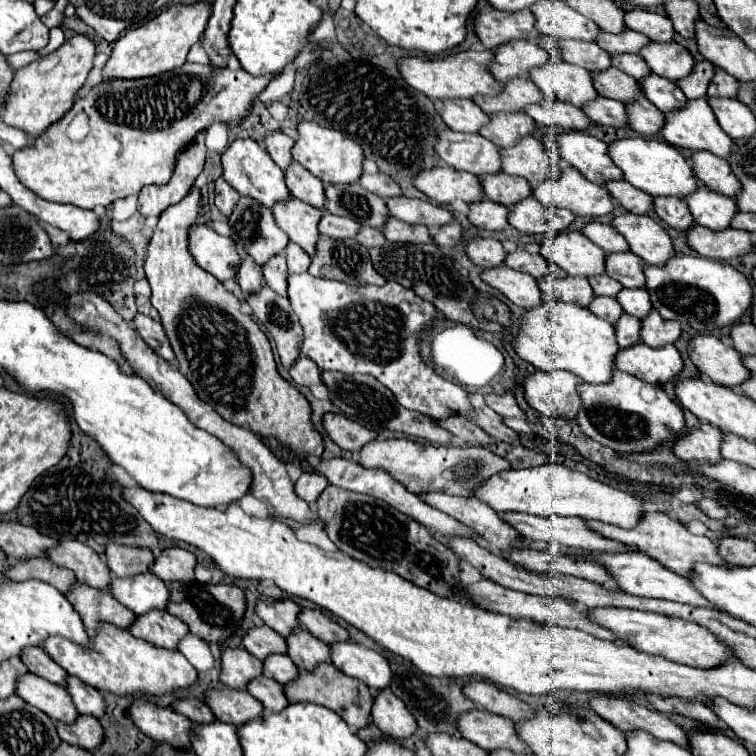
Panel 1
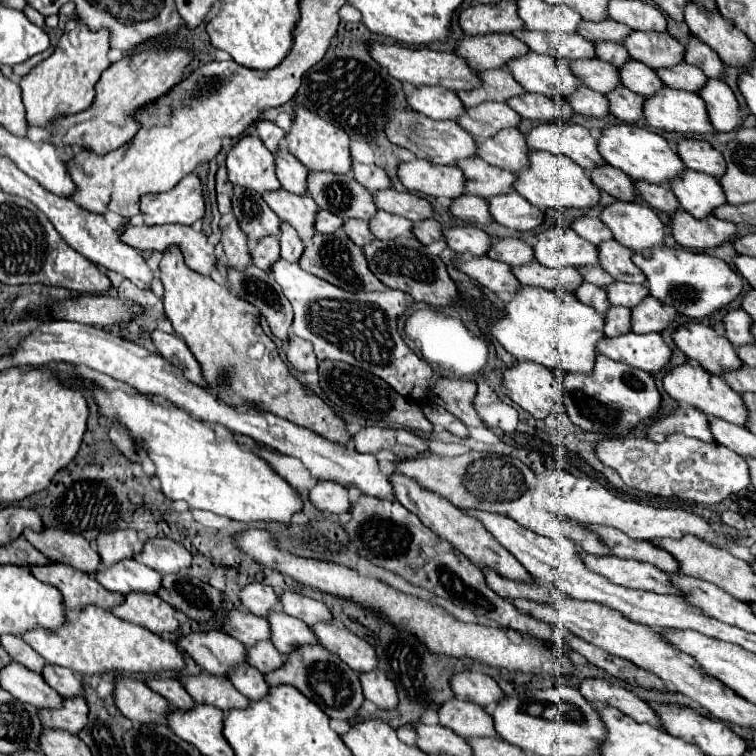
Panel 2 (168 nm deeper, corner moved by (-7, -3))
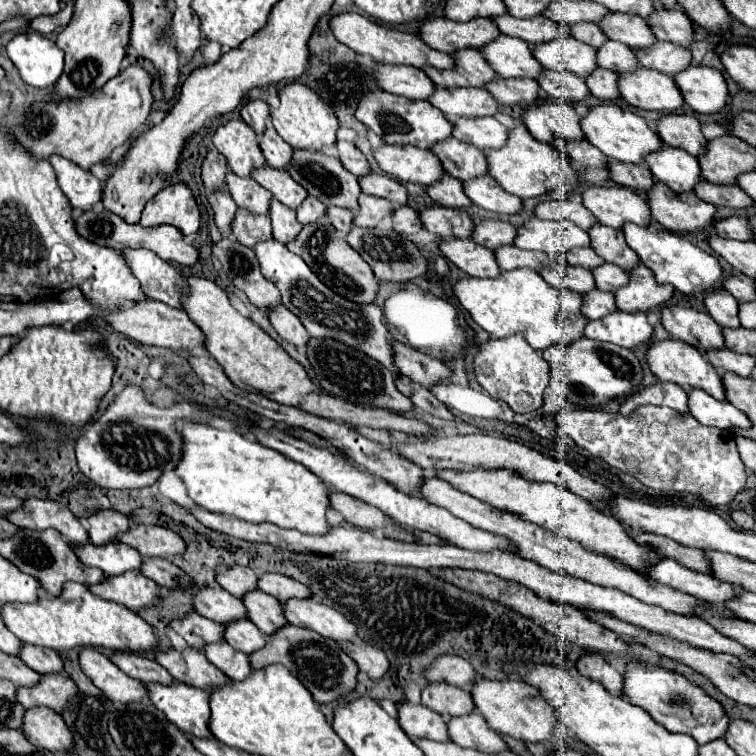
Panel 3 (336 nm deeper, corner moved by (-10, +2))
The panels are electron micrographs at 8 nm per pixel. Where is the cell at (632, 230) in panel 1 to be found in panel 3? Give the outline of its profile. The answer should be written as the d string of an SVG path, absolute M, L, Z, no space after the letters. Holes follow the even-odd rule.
M594 186L584 190L582 204L590 208L590 212L598 218L600 224L610 228L622 230L626 222L634 222L638 226L650 226L652 222L648 202L644 200L644 196L640 196L630 188Z

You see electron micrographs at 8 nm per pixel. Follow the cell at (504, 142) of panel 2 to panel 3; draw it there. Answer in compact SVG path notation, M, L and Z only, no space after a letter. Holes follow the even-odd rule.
M484 116L480 120L456 120L454 138L466 144L472 144L484 152L490 152L506 146L508 128L490 116L488 118Z

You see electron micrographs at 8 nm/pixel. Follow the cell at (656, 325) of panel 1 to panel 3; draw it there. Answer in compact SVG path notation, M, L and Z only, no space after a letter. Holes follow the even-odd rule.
M642 264L630 272L630 282L626 288L614 294L618 310L622 312L648 312L652 308L664 306L674 296L674 288L670 284L656 284L652 272Z

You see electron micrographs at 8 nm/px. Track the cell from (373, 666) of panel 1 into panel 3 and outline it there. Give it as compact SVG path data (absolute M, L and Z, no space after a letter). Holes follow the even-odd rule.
M288 600L288 604L284 604L284 612L290 624L320 632L320 636L334 642L346 644L358 638L356 626L344 614L324 604L316 604L314 600Z

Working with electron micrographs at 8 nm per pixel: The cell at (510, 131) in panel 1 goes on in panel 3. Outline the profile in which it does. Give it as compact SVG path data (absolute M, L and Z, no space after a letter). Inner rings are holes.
M436 88L436 96L432 96L432 100L428 100L428 102L432 102L448 118L454 118L454 120L458 120L458 118L494 116L498 112L498 108L500 108L496 98L488 90L484 90L484 88L480 88L480 90L478 88L470 88L470 90L468 88L458 88L458 90L454 90L454 88Z

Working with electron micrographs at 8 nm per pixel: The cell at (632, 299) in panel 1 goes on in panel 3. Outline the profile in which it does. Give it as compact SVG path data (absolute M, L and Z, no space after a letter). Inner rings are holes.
M602 264L600 268L594 268L592 274L596 280L596 288L604 292L616 292L618 288L624 288L628 284L628 274L614 264Z

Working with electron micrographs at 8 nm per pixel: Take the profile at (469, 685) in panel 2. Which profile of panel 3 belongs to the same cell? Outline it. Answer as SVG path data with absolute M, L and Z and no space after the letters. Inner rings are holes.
M442 656L436 660L436 664L432 664L432 668L428 668L424 676L430 682L446 682L458 688L472 688L478 678L472 664L458 656Z

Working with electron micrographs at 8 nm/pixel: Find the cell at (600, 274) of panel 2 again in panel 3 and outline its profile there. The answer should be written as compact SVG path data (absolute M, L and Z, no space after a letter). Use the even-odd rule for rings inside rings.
M576 248L574 252L566 252L564 260L570 266L582 266L582 268L588 268L588 270L594 270L594 268L604 264L604 260L592 248Z

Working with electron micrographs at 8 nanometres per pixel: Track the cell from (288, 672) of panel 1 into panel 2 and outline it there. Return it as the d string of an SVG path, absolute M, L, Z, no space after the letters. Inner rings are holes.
M259 641L247 647L247 663L257 667L261 673L269 673L283 665L283 655L273 647L271 641Z

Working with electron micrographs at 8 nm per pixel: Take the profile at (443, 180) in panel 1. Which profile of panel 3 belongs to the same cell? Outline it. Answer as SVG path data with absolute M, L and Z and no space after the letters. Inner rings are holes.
M386 144L374 150L374 158L386 174L400 182L432 186L444 176L438 156L434 152L424 152L422 148L396 148Z

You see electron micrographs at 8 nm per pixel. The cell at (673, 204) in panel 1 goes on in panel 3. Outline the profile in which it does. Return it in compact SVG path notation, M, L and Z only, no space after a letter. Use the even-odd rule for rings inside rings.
M610 160L608 170L610 170L610 176L616 184L628 186L632 190L650 192L656 184L654 176L646 164L620 164L620 162Z

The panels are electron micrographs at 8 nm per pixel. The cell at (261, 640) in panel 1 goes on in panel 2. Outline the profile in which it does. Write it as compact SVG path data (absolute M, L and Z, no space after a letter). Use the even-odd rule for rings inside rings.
M229 611L223 621L223 631L239 639L243 645L253 645L257 641L271 639L267 621L263 617L243 611Z

